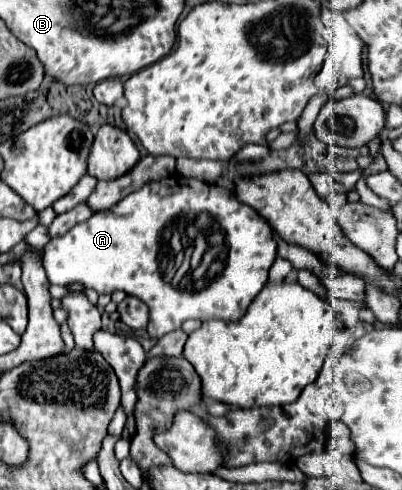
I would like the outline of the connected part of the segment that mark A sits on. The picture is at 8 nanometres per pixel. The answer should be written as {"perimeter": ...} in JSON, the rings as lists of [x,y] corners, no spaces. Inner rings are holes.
{"perimeter":[[[171,175],[163,181],[151,181],[141,189],[123,197],[117,205],[97,211],[91,219],[75,225],[65,235],[55,237],[43,249],[43,267],[55,285],[79,281],[99,294],[125,291],[139,297],[149,307],[147,333],[153,339],[167,335],[181,327],[185,319],[241,319],[251,301],[267,283],[267,273],[277,257],[277,241],[273,239],[271,225],[251,207],[239,203],[237,195],[223,185]],[[205,239],[207,249],[197,269],[183,263],[183,255],[191,255],[195,241]]]}

